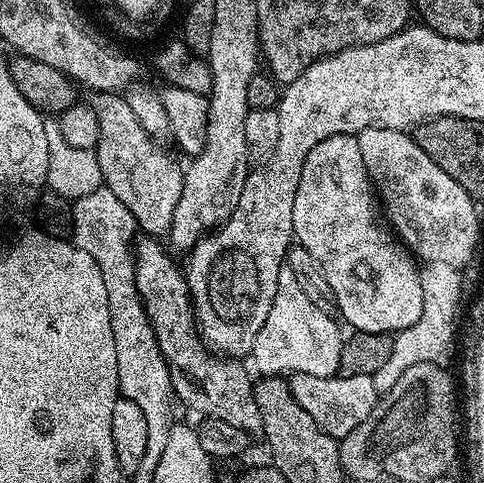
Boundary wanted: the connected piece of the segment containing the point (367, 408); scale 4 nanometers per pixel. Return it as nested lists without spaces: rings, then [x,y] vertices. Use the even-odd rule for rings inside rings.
[[[292,375],[287,384],[294,401],[298,401],[298,405],[302,405],[302,409],[306,409],[310,417],[314,417],[316,424],[337,441],[349,435],[359,423],[366,421],[366,417],[375,409],[378,398],[371,375]]]

